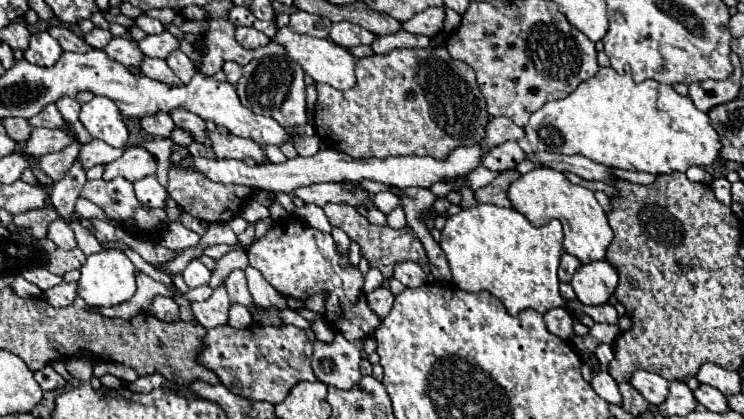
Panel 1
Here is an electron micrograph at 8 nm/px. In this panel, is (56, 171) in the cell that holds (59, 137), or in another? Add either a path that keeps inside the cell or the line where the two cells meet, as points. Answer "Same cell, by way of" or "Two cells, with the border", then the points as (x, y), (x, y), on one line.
Two cells, with the border (36, 158), (45, 156), (50, 153), (59, 152), (60, 150), (64, 150), (64, 148), (76, 144)

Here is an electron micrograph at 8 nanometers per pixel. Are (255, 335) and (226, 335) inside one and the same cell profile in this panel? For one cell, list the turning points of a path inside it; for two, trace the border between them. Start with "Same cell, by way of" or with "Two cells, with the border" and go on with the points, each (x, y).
Same cell, by way of (240, 336)

